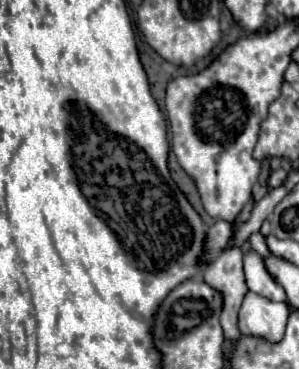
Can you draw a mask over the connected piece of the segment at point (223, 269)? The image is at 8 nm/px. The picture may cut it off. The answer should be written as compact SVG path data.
M230 246L210 266L204 268L206 284L210 284L214 290L220 290L220 294L224 298L220 324L224 328L224 336L230 340L236 340L240 336L238 310L248 292L248 286L244 282L242 258L244 258L242 248Z

